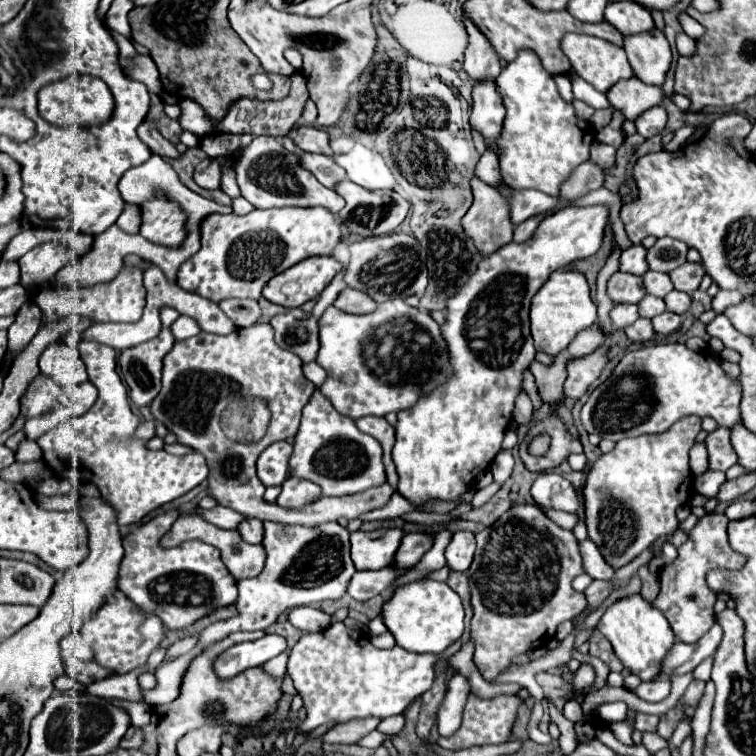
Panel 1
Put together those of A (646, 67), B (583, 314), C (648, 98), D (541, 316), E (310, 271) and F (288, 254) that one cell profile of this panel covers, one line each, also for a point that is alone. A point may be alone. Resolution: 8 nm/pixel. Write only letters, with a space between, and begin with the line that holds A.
A
B D
C
E
F

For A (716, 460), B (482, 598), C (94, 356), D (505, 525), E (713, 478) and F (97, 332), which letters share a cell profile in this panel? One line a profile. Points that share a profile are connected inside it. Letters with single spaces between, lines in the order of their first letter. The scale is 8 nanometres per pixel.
A
B D
C
E
F

